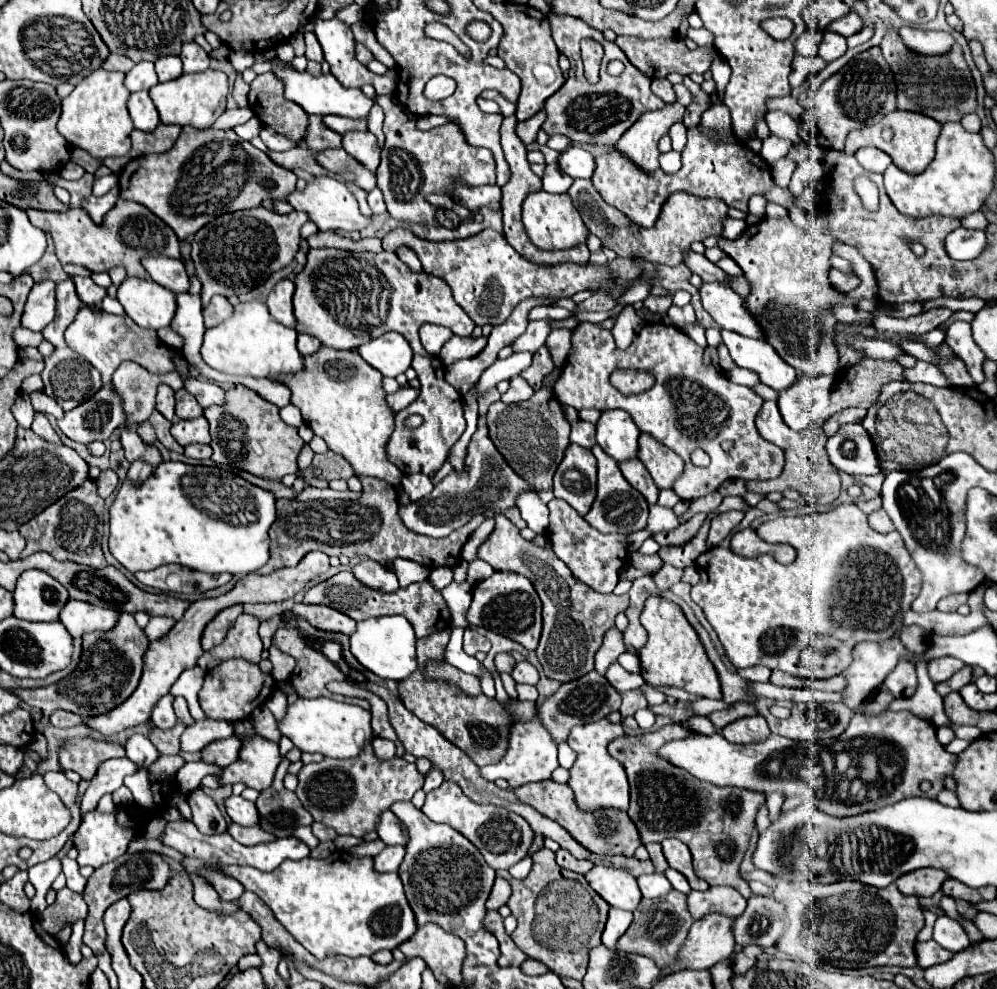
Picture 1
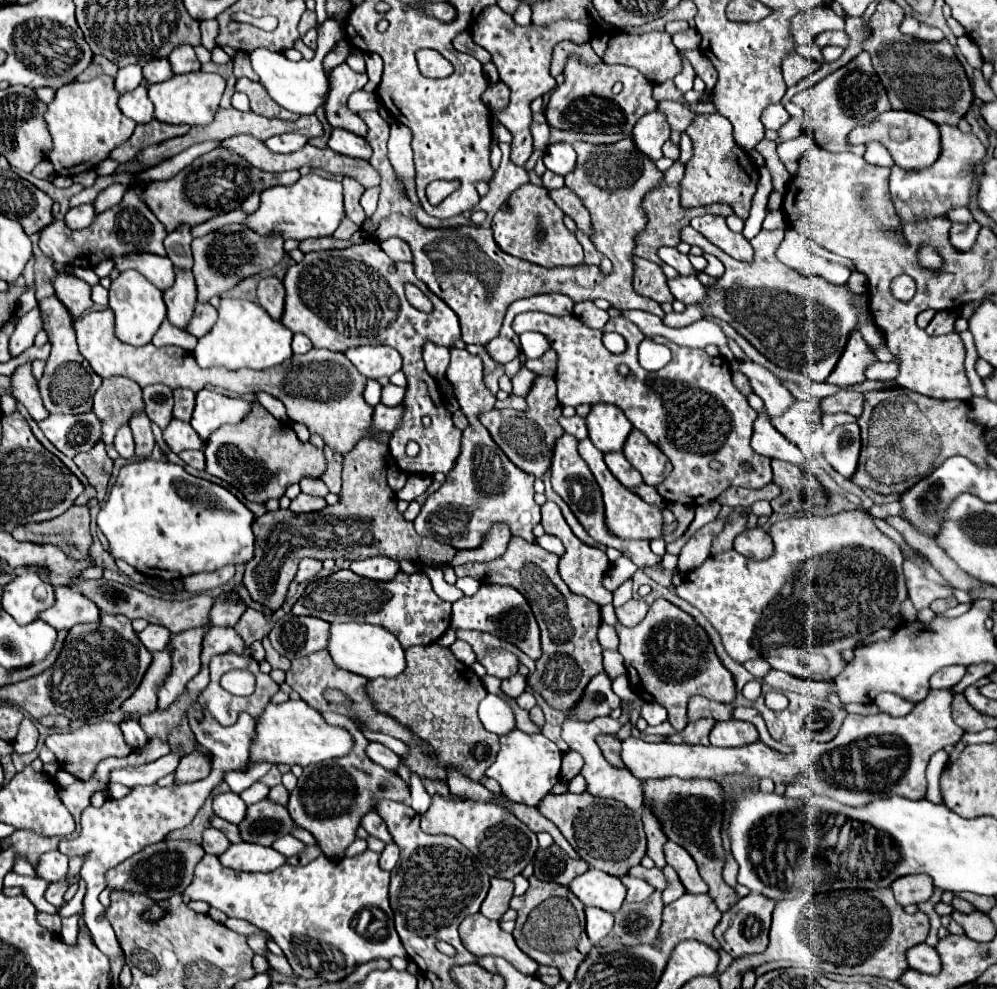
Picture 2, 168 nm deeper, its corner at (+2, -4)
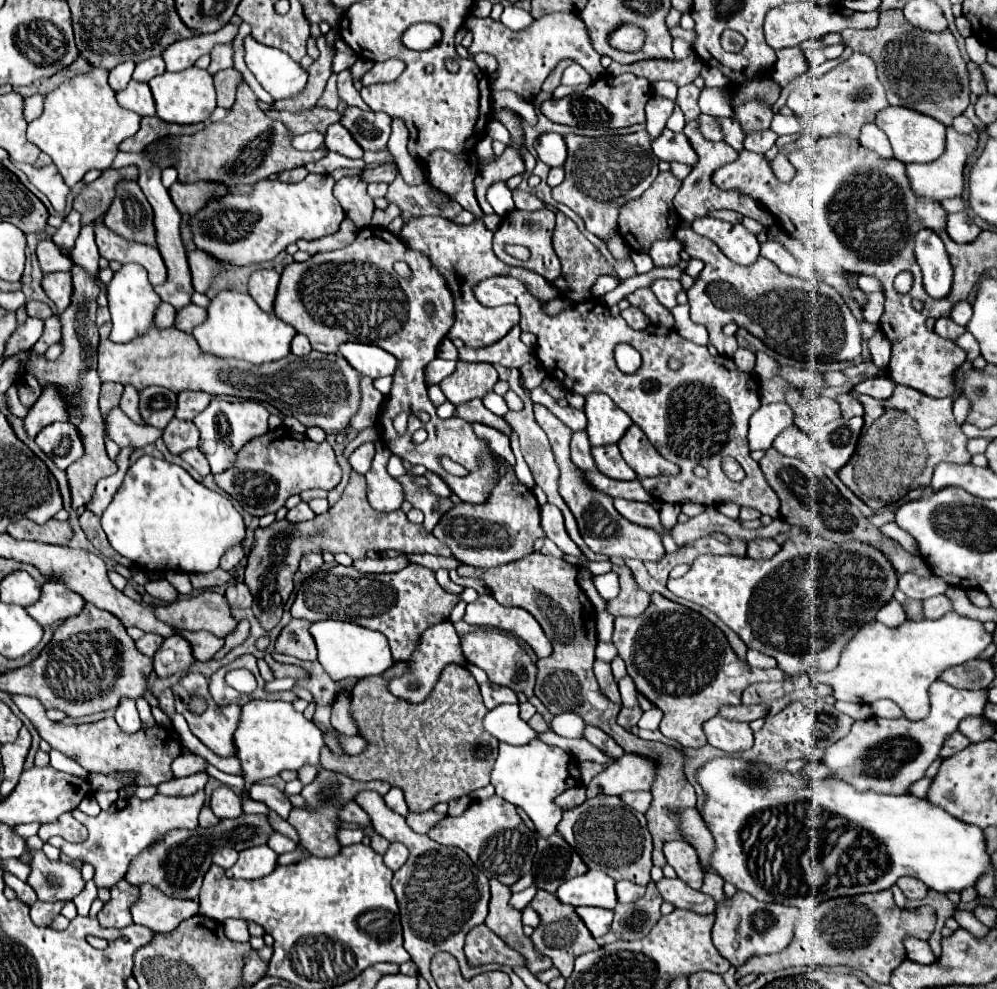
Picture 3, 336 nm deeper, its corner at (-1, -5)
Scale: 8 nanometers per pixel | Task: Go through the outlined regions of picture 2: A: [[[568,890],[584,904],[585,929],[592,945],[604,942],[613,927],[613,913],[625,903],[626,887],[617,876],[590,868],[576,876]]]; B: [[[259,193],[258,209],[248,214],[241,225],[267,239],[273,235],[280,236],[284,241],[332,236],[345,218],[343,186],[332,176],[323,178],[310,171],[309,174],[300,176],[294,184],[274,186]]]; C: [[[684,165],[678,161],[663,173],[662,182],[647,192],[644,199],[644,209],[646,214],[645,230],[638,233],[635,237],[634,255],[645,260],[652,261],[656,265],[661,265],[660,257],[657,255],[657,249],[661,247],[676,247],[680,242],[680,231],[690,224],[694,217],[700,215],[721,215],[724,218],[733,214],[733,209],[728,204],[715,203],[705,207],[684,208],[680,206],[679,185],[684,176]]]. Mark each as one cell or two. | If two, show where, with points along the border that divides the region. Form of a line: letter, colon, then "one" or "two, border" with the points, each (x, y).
A: two, border (585, 907), (600, 907), (612, 913)
B: one
C: one

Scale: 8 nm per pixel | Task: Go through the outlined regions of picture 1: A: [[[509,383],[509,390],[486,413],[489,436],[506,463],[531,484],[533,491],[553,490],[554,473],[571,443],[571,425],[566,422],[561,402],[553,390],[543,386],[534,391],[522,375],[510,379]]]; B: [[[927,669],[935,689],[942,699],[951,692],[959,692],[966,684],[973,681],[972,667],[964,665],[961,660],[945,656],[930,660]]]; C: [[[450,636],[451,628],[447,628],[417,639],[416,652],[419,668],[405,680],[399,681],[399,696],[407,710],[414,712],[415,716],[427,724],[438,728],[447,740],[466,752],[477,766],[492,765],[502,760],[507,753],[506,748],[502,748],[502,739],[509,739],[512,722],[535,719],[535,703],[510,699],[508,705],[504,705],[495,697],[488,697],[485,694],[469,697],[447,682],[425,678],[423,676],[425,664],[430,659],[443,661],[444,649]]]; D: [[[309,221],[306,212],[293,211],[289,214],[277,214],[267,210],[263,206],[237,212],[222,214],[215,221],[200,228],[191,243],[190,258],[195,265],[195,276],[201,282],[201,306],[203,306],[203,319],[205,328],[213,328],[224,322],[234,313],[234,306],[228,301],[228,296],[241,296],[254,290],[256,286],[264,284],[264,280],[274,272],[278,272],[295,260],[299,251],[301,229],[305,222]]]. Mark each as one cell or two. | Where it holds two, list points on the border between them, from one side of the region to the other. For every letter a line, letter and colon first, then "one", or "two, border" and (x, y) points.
A: two, border (535, 391), (527, 399), (519, 402), (506, 403), (500, 401)
B: two, border (965, 665), (947, 679), (935, 683)
C: one
D: two, border (226, 297), (222, 294), (215, 294), (209, 300), (205, 309)

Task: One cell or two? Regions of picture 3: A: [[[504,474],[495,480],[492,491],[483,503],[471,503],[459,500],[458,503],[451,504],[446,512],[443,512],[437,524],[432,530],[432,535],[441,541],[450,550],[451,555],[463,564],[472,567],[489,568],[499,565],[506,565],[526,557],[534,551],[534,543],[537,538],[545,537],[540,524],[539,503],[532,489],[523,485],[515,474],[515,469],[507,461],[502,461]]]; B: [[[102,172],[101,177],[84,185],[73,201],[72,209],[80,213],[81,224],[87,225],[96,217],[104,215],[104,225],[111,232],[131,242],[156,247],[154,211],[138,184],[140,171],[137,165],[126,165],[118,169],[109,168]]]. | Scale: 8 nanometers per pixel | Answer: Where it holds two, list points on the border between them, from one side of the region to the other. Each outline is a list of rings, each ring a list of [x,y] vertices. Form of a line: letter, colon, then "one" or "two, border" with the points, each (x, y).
A: one
B: two, border (137, 182), (134, 180), (123, 181), (116, 188), (115, 194), (104, 214)

